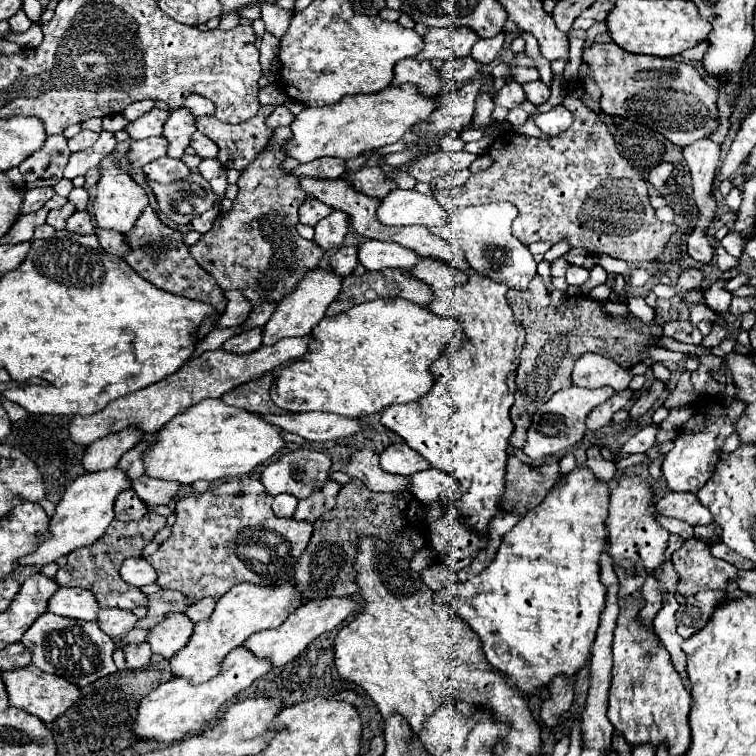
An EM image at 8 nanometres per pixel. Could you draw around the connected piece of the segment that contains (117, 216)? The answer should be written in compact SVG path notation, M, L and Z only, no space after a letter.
M107 155L99 167L101 167L101 179L97 183L97 195L93 199L93 215L97 219L97 227L127 233L135 225L135 221L143 213L143 209L149 205L147 195L129 175L125 175L117 169L115 155Z

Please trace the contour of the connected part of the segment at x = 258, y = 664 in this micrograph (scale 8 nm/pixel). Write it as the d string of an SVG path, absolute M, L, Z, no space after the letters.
M237 647L231 653L227 653L221 671L213 679L201 685L191 685L187 679L175 677L167 683L161 683L157 689L145 695L137 705L137 719L131 731L135 733L137 739L157 743L173 743L183 739L185 735L203 733L205 729L215 725L215 721L219 719L219 709L225 701L235 697L239 691L249 687L255 679L259 679L267 671L271 671L269 659L257 659L245 647Z

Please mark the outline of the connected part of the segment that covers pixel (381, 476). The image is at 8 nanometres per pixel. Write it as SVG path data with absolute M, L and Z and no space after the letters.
M367 449L355 451L349 461L343 465L343 471L349 473L351 477L363 481L367 489L377 491L377 493L393 493L393 495L403 495L411 487L409 477L401 475L391 475L383 473L379 467L379 455Z

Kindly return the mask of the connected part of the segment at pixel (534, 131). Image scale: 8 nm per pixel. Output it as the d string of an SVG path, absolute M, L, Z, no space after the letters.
M529 117L525 123L518 126L518 133L531 137L537 137L539 139L548 139L550 137L538 129L535 125L533 117Z

